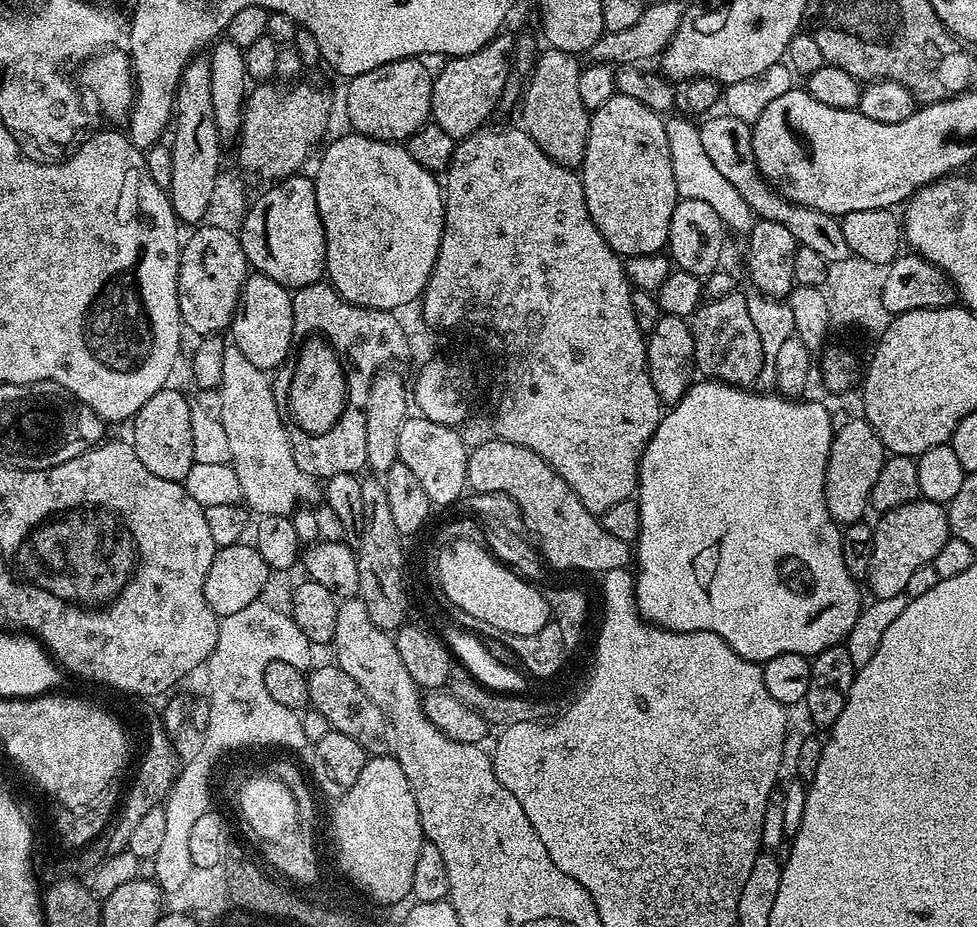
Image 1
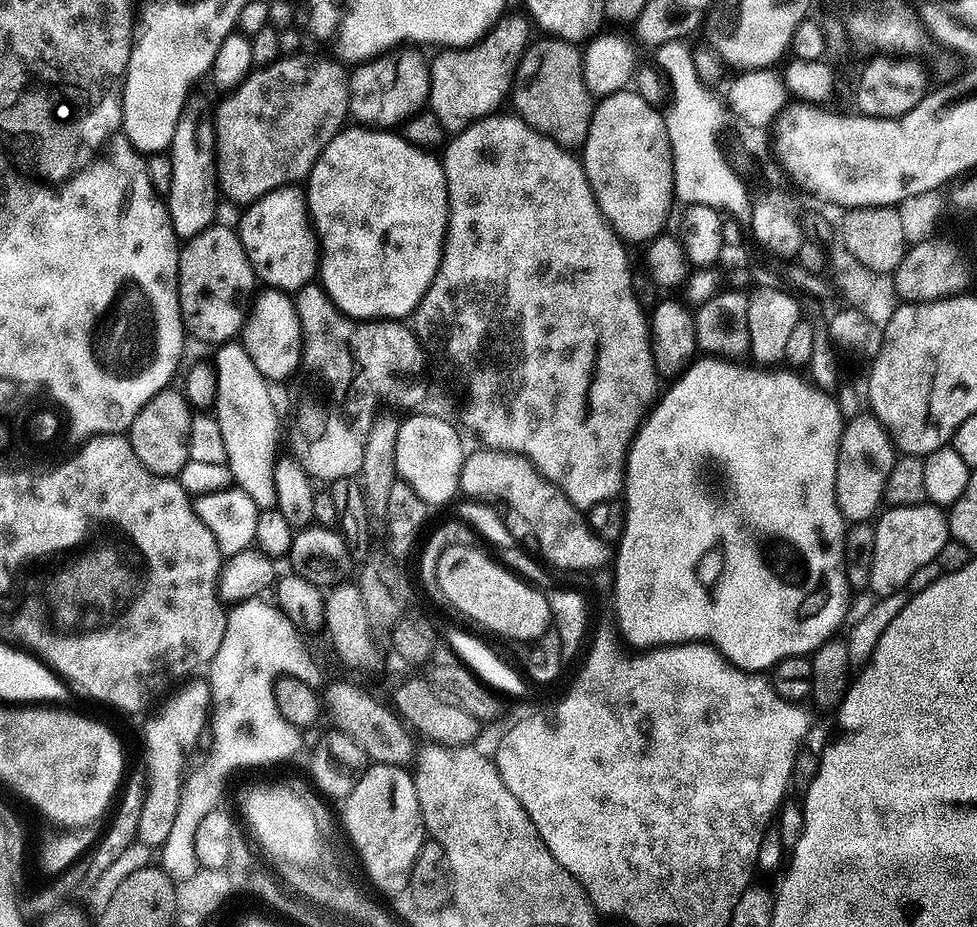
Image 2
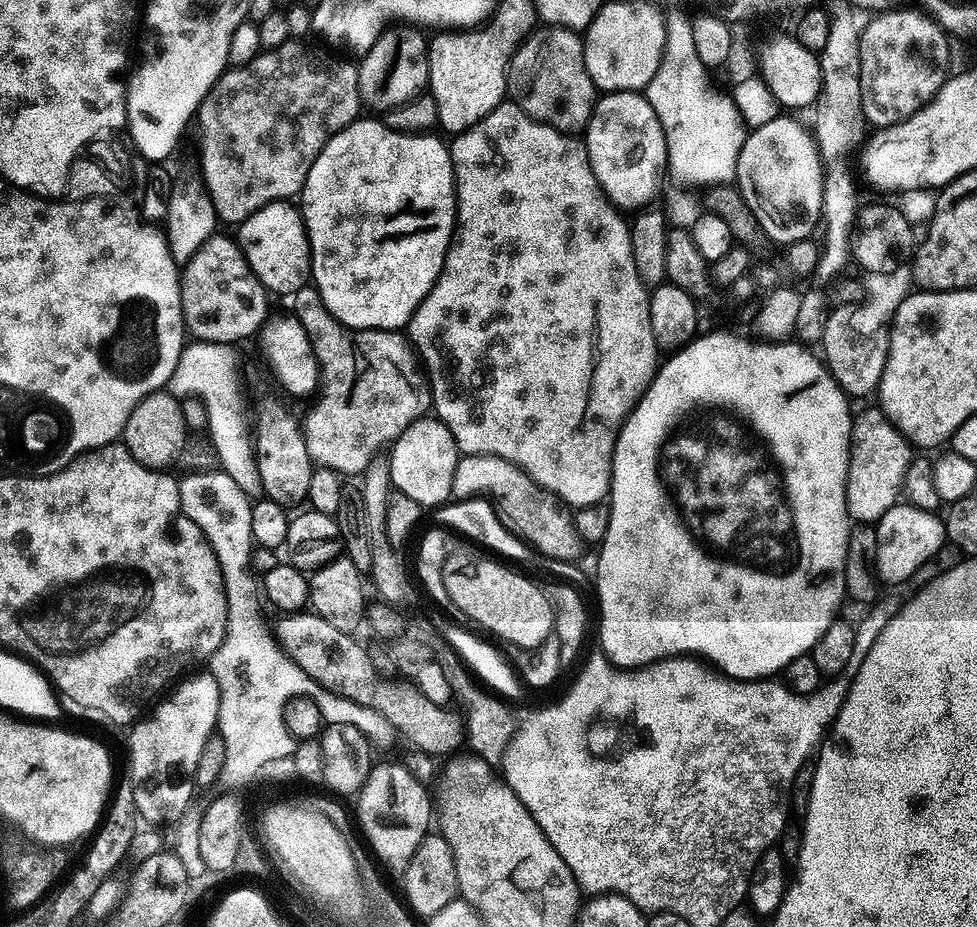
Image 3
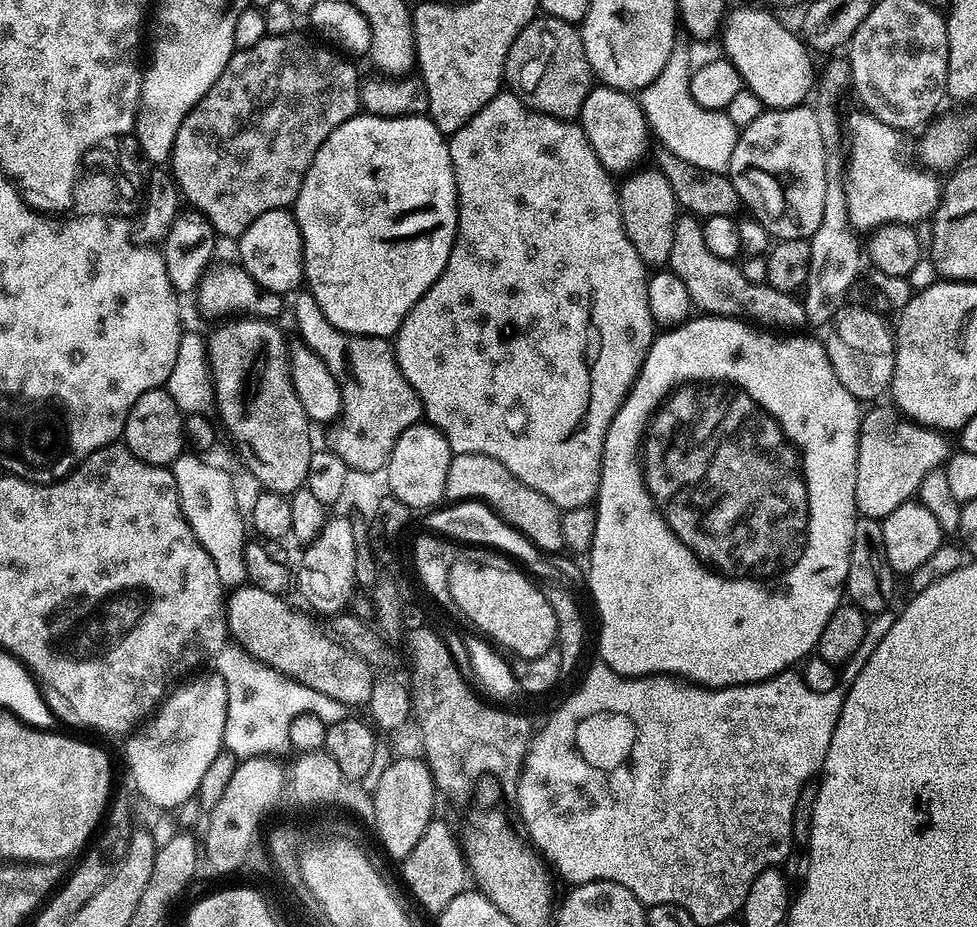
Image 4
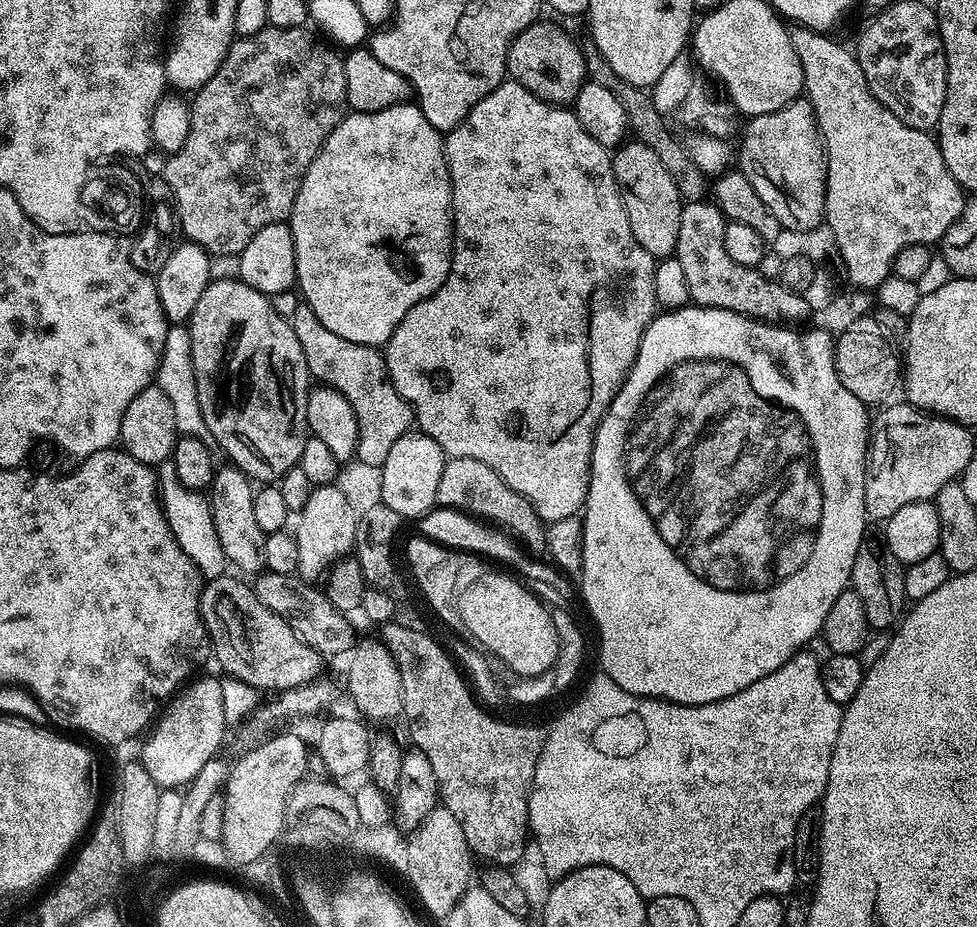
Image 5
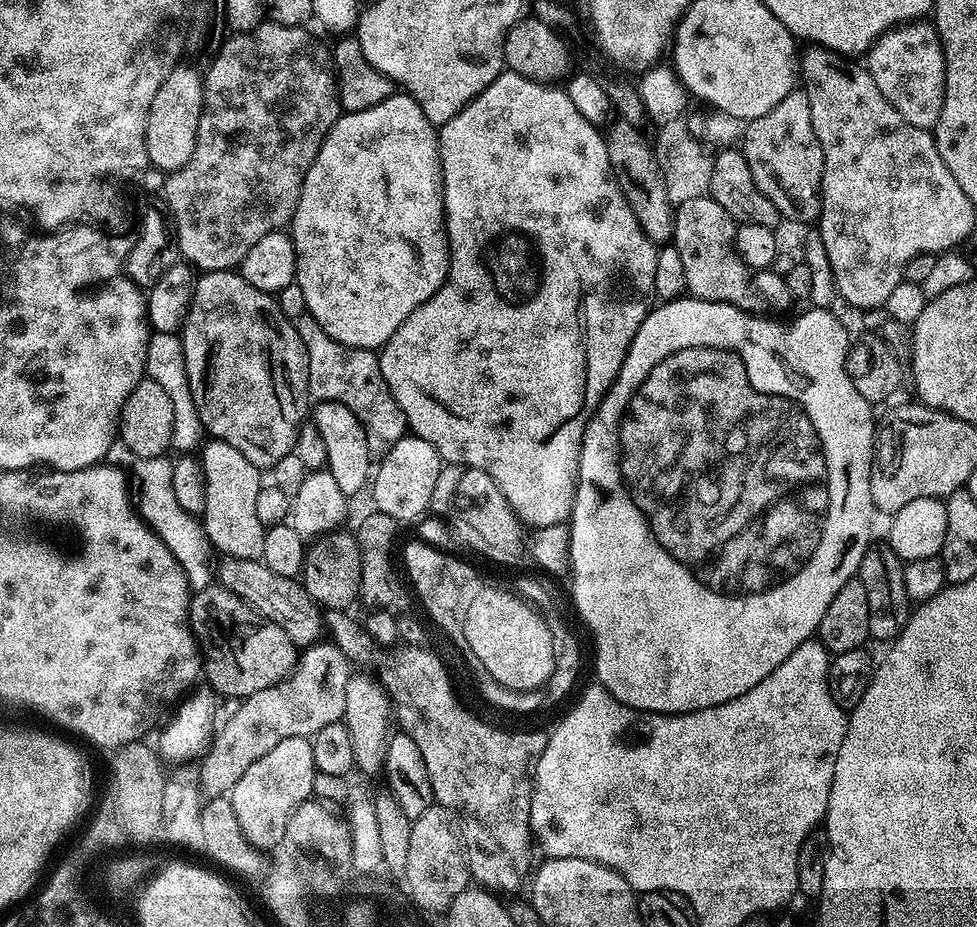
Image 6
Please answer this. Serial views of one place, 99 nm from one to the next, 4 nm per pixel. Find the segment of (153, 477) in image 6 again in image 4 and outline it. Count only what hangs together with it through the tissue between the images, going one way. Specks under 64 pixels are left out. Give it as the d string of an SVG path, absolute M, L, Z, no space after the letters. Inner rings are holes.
M182 454L170 465L178 486L182 514L190 530L194 530L194 538L198 538L206 554L210 554L221 582L225 586L240 586L248 579L244 565L246 520L240 517L240 504L236 501L236 488L232 485L231 474L204 460L196 454Z

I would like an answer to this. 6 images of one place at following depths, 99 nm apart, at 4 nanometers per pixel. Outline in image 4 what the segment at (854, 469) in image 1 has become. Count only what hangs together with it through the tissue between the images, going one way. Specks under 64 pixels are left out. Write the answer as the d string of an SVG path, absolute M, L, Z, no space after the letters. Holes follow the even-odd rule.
M895 407L872 408L863 413L858 438L858 458L854 478L856 511L883 521L898 506L919 493L922 480L941 467L950 455L945 433L905 418Z

